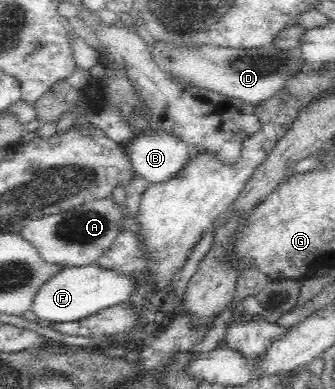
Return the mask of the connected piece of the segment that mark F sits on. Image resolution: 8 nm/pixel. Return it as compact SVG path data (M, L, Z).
M94 262L93 264L63 267L39 287L30 310L37 319L46 319L52 323L78 321L106 307L128 302L136 291L136 277L108 270Z

